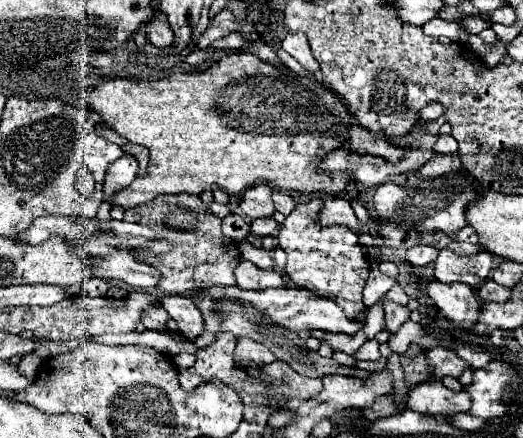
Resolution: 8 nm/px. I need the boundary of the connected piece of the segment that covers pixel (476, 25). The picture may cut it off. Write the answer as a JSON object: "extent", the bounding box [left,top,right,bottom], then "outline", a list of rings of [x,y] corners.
{"extent":[463,17,491,33],"outline":[[[467,17],[467,19],[463,19],[463,27],[471,33],[481,33],[483,29],[489,29],[491,23],[485,23],[485,19],[481,19],[481,17]]]}

